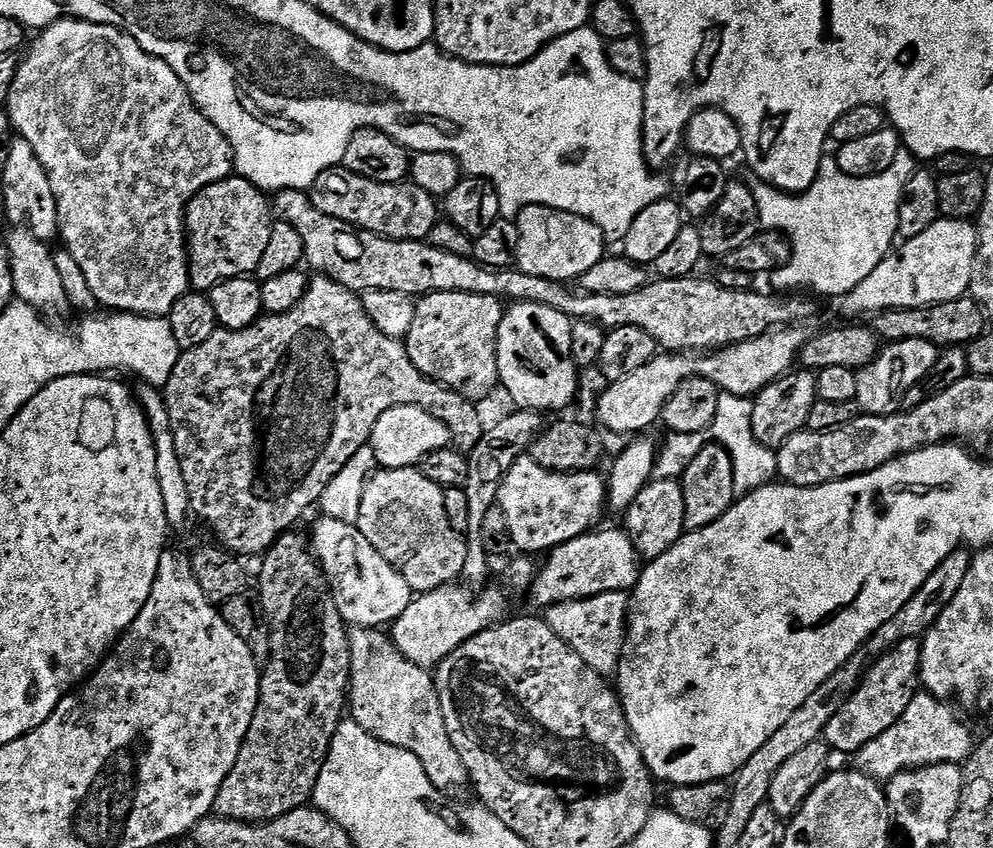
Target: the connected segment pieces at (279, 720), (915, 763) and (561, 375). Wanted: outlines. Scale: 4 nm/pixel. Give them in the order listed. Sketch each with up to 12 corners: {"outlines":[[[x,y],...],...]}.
{"outlines":[[[315,588],[259,593],[260,700],[215,815],[313,799],[346,712],[346,623]],[[917,694],[855,753],[877,782],[960,764],[974,749],[936,697]],[[513,303],[496,331],[500,384],[520,410],[576,396],[572,321]]]}

